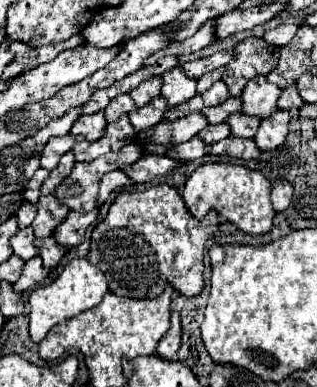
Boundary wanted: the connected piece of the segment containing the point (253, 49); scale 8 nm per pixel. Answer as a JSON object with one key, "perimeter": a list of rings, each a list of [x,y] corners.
{"perimeter":[[[250,37],[244,43],[236,45],[238,57],[226,65],[226,73],[222,81],[230,89],[230,97],[240,97],[244,91],[244,85],[258,77],[258,75],[268,75],[274,65],[278,63],[280,51],[274,45],[268,45],[264,39]]]}

